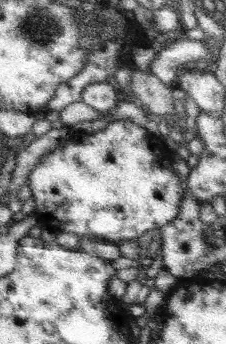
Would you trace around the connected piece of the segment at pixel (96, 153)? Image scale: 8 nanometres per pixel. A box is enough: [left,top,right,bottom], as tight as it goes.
[28,120,186,243]

